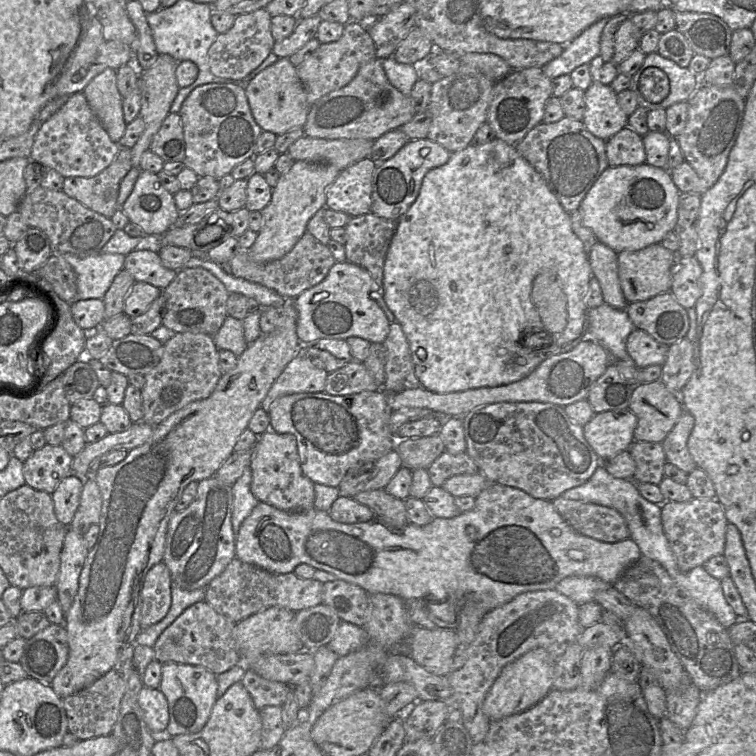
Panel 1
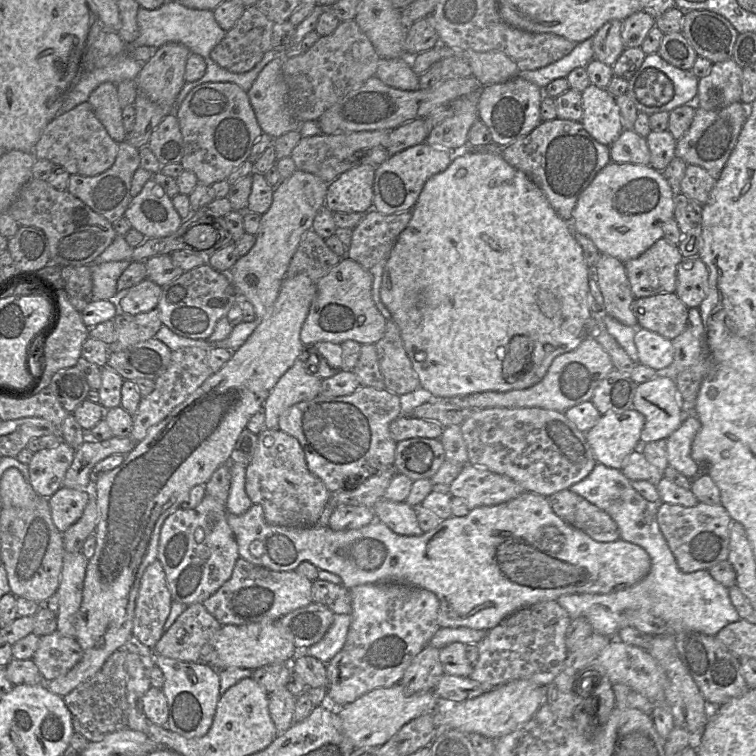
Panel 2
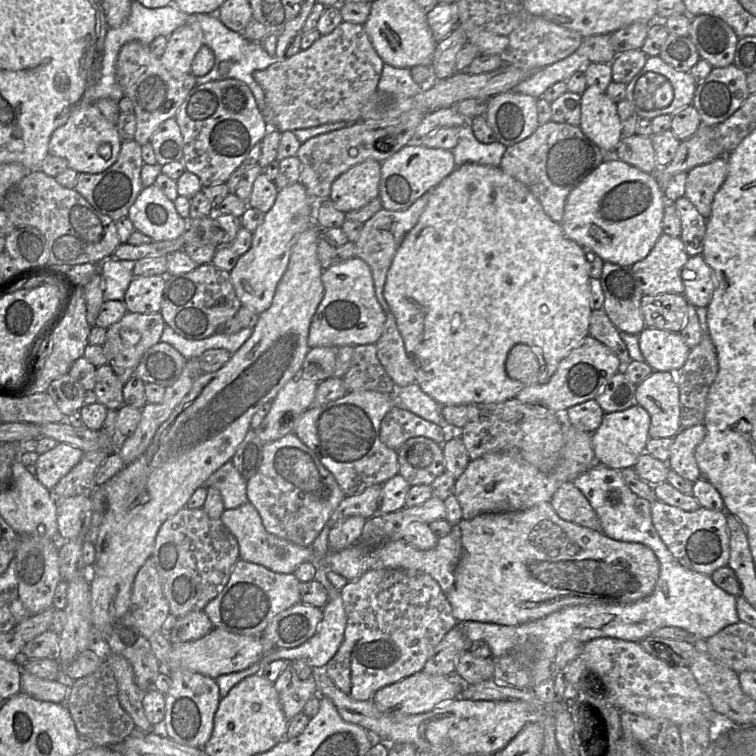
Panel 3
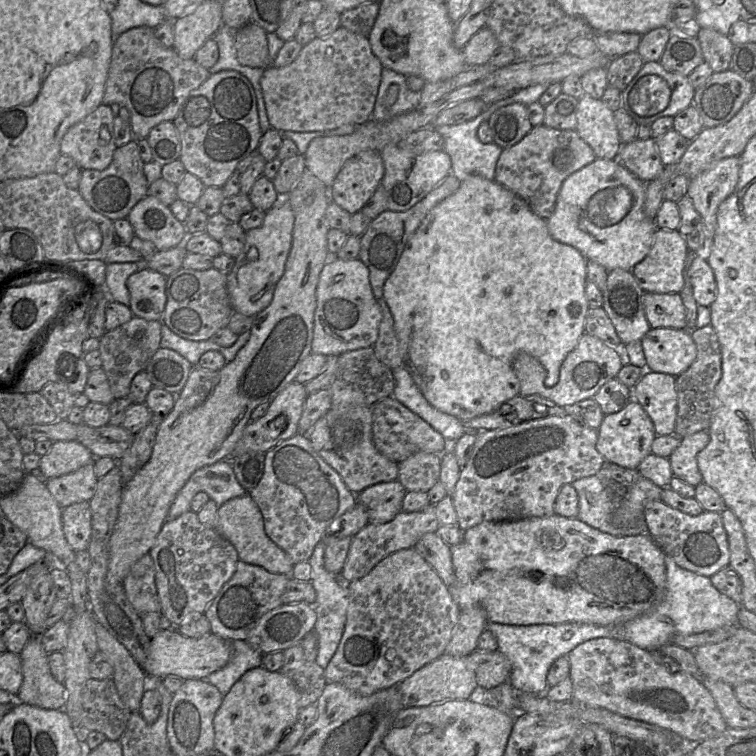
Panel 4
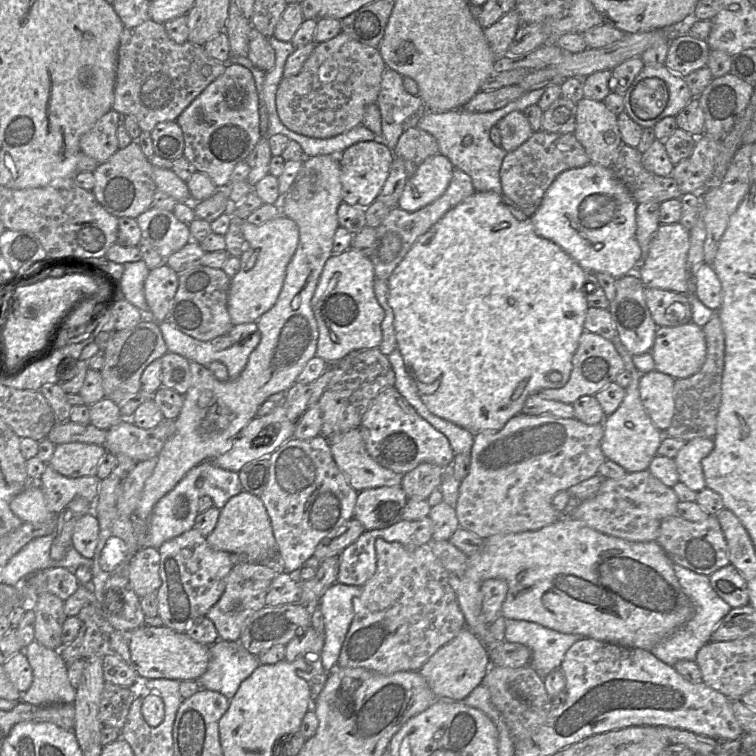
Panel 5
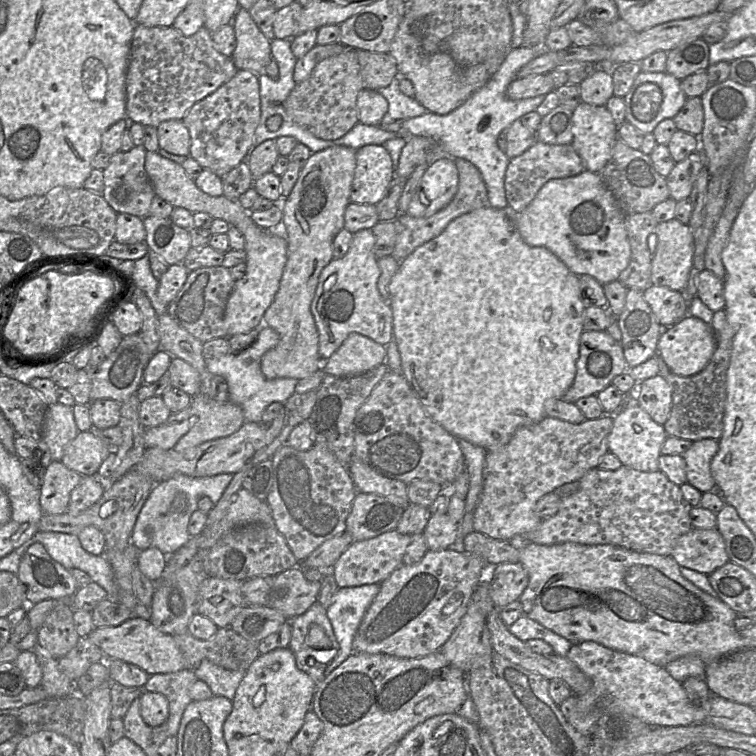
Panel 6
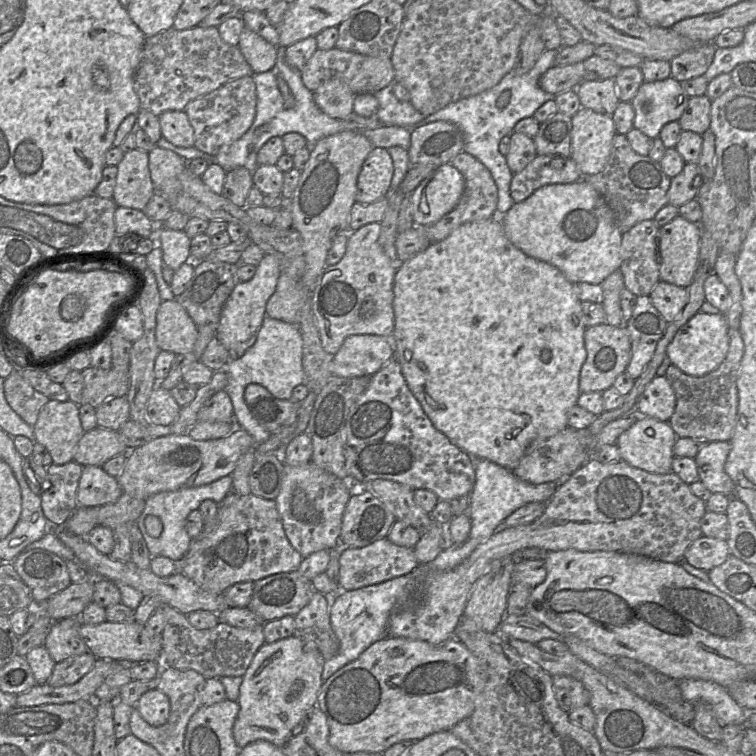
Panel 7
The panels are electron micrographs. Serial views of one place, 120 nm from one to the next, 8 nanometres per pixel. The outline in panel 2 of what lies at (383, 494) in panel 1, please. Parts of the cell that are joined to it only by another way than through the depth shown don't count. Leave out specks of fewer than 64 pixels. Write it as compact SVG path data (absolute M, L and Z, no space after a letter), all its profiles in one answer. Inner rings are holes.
M382 498L372 507L376 520L385 524L394 533L402 536L419 536L421 530L416 509L404 502L394 502Z

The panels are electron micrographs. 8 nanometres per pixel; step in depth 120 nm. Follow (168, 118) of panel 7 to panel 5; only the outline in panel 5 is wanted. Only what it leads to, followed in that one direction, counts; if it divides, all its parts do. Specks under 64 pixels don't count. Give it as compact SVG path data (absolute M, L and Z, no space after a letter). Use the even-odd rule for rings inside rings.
M177 121L158 123L150 134L156 156L171 161L183 156L183 132Z

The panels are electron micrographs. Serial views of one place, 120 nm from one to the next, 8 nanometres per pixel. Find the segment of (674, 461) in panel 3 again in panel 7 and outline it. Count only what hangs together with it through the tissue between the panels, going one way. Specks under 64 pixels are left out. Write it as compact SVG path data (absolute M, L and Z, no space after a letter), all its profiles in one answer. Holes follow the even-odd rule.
M730 441L706 443L696 455L699 481L712 493L734 497L734 484L725 471L725 463L731 450Z

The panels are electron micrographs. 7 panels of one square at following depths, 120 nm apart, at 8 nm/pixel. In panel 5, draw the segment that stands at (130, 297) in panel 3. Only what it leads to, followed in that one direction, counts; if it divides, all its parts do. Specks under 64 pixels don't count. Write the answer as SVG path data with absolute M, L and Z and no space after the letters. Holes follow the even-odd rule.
M167 264L150 270L144 282L144 294L153 321L166 320L177 288L178 274Z

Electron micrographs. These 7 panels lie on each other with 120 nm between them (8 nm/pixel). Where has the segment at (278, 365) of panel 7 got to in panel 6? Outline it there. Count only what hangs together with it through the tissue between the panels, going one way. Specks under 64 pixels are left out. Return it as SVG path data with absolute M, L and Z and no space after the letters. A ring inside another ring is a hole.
M262 325L257 339L238 354L227 353L220 358L206 359L206 368L210 375L222 376L228 384L229 401L239 406L245 422L262 422L262 414L273 402L285 403L295 393L298 379L267 379L261 371L262 356L279 342L279 334L271 327Z

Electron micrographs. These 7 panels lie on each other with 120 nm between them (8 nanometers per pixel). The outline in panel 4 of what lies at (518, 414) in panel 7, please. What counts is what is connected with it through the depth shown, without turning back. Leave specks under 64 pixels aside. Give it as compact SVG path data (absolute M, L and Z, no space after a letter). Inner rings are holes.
M469 175L453 194L438 203L425 217L409 239L401 257L383 288L394 320L394 328L400 346L402 366L412 376L426 400L436 409L455 416L460 421L494 412L507 400L519 395L520 383L513 371L513 361L519 352L526 352L540 361L547 371L546 387L553 387L559 380L560 367L567 355L577 346L585 333L585 318L589 309L585 295L587 260L576 248L560 243L550 235L547 220L536 215L529 205L495 180L479 175Z

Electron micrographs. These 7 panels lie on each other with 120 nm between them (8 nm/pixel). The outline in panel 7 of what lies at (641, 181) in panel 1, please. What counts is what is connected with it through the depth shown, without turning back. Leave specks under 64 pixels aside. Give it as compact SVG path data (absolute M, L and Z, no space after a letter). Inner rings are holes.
M585 178L579 181L567 184L548 184L538 188L532 195L530 195L526 200L514 203L512 208L503 216L500 216L502 221L504 231L510 242L524 252L526 255L535 258L537 260L546 262L552 266L558 268L564 276L573 284L587 282L590 284L600 285L611 273L618 270L622 263L621 256L621 242L622 242L622 232L618 227L615 216L609 205L606 203L605 199L597 192L591 184L587 182Z

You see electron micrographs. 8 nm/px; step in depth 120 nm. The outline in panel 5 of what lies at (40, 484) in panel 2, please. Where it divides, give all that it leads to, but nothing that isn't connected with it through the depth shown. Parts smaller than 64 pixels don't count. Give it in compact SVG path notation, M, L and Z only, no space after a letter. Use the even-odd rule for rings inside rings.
M82 442L63 443L56 445L46 465L66 477L95 476L99 463L106 453L102 445Z

